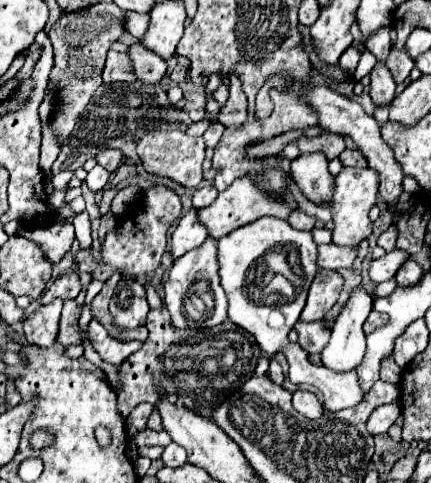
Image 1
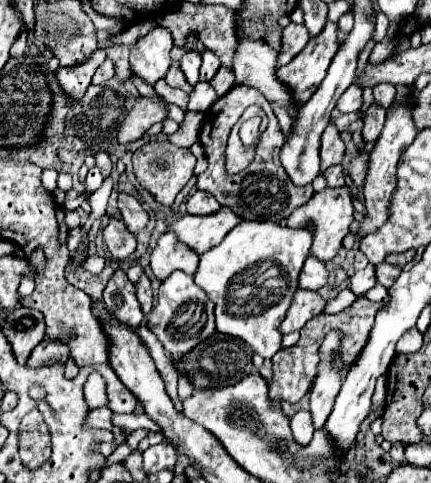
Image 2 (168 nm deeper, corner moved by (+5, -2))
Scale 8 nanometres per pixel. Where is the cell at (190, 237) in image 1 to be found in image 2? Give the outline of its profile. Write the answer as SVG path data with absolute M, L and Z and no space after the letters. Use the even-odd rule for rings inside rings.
M171 232L163 234L151 252L151 270L157 280L165 280L175 270L193 276L197 272L197 264L199 256L183 246Z

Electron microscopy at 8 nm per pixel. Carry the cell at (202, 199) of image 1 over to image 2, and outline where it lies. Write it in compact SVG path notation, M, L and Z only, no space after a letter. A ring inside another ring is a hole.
M195 190L193 196L189 196L187 200L187 212L193 216L209 216L209 214L215 214L219 208L221 208L219 202L201 190Z

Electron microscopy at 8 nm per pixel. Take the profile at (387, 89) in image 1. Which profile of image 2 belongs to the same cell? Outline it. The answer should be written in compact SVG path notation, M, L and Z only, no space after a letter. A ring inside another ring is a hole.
M375 104L369 108L367 116L363 118L363 140L365 142L377 142L379 132L385 124L385 108L377 108Z

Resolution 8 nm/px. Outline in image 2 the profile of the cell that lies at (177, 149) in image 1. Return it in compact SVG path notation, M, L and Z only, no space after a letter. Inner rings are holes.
M167 140L165 142L149 142L133 154L133 170L135 170L135 176L141 184L141 188L145 188L159 204L171 206L175 196L185 188L185 184L193 176L195 160L197 158L189 150L173 146Z

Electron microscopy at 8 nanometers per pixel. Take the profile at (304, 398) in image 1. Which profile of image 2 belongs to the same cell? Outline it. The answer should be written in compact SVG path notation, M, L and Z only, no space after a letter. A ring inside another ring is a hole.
M297 412L291 420L291 430L295 434L297 444L309 444L313 438L313 424L309 412Z

